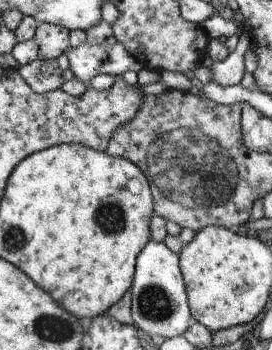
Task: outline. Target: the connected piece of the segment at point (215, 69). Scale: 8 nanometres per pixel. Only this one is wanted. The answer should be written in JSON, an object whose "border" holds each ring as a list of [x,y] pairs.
{"border":[[[246,31],[240,36],[240,43],[231,51],[222,62],[214,62],[210,65],[211,82],[222,87],[240,84],[244,77],[244,53],[250,50],[251,43]]]}

